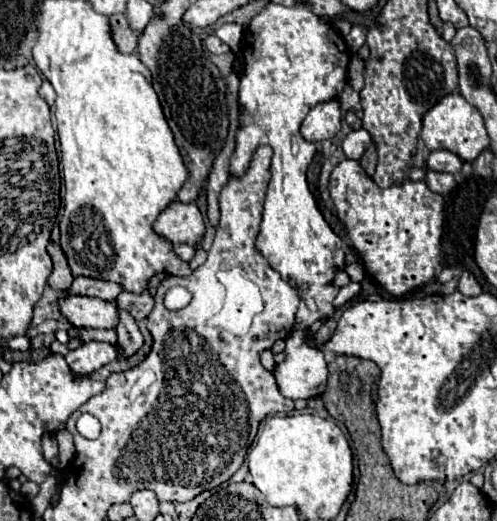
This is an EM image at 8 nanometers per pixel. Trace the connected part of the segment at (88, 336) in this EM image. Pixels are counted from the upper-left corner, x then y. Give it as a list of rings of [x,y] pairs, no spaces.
[[[70,329],[70,337],[82,337],[84,341],[116,341],[116,331],[114,329]]]

